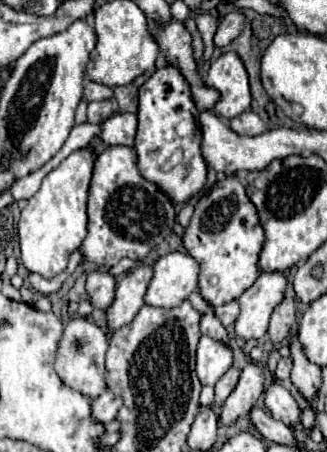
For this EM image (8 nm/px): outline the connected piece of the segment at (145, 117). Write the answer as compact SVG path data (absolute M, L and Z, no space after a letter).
M168 65L156 69L154 75L140 87L138 91L138 131L134 149L138 155L140 173L156 183L164 193L170 195L174 203L186 203L194 193L198 193L206 183L206 163L200 153L200 125L198 125L198 109L192 101L190 85L180 73L178 67Z

